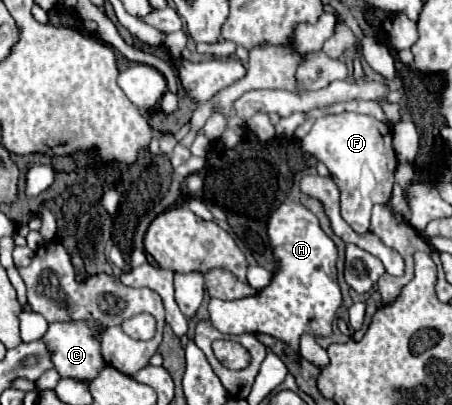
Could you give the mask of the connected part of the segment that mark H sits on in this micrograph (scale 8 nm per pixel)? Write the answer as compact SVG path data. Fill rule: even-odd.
M291 199L283 201L269 219L269 241L273 245L279 269L271 283L255 297L239 301L209 301L209 319L221 331L229 335L241 333L267 333L289 345L287 353L299 351L299 337L303 333L331 335L335 311L341 305L341 291L337 285L337 247L319 227L317 217L301 203Z

